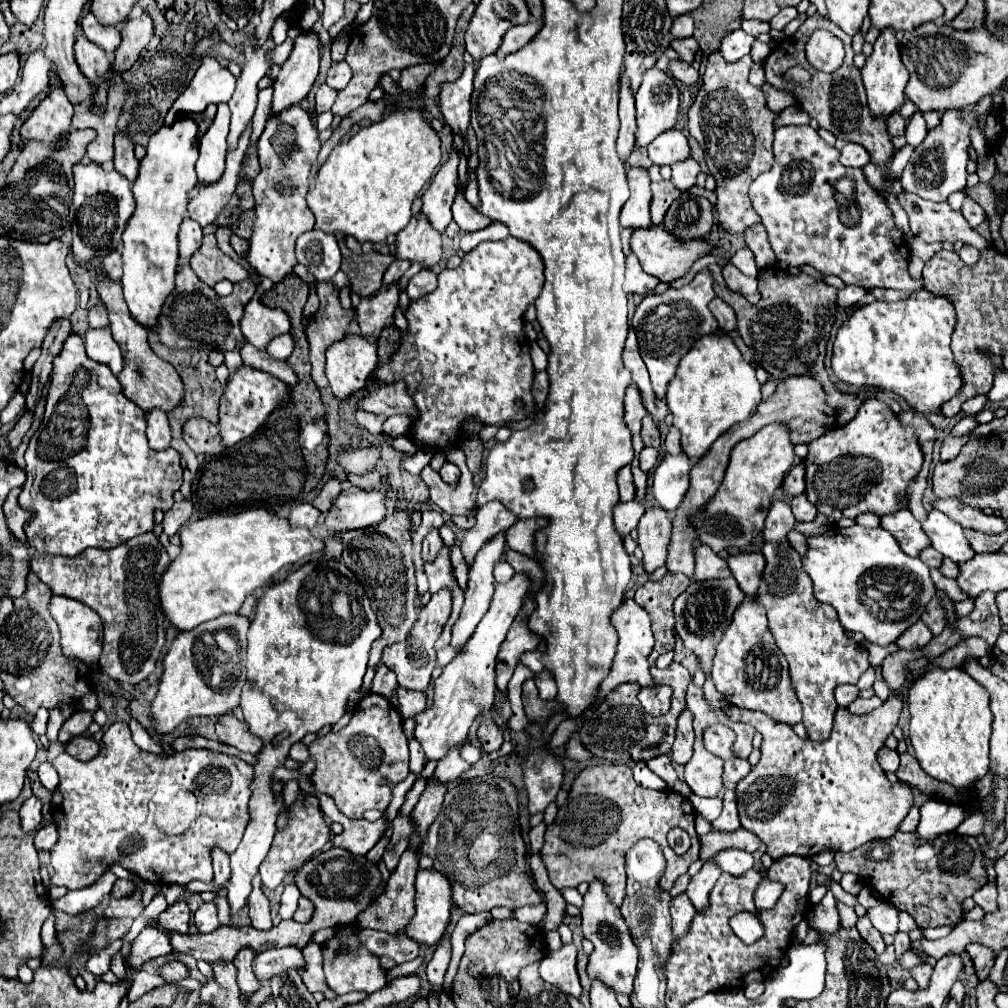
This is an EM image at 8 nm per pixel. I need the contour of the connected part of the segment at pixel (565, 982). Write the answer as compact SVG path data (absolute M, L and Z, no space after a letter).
M564 944L560 950L546 952L544 960L540 962L540 976L544 982L550 982L562 992L578 998L582 986L576 974L576 946Z

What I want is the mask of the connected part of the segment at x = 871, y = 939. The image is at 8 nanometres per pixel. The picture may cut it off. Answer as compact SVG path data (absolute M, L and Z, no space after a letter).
M864 916L864 918L860 918L858 920L858 924L856 924L856 928L858 928L858 932L860 932L860 936L874 948L874 952L880 956L884 950L886 950L886 944L884 944L884 940L882 940L882 936L880 936L880 932L870 924L870 920L868 920L868 916Z

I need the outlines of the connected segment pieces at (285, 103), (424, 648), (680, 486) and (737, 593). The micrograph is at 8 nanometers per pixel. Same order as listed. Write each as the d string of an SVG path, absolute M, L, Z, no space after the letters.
M302 30L298 34L292 54L284 62L274 82L272 112L280 112L292 104L300 104L308 96L318 76L320 50L322 42L314 30Z
M440 588L436 594L432 594L432 600L428 604L422 606L422 612L420 612L420 618L418 618L418 624L414 624L410 636L404 640L404 642L398 642L398 644L392 644L384 650L382 654L382 662L392 670L396 672L398 676L398 684L402 688L408 688L408 690L426 690L428 684L430 684L430 676L432 676L432 670L434 670L434 664L436 664L436 652L434 652L434 642L438 640L446 620L450 618L450 612L452 612L452 592L450 588Z
M666 454L654 470L652 492L660 508L672 512L680 506L690 486L690 458L686 454Z
M724 578L724 580L706 580L706 582L692 582L674 602L674 614L676 614L676 632L682 638L684 646L692 650L708 674L712 668L712 658L716 654L716 646L722 638L722 632L732 622L732 614L738 608L738 604L744 600L744 592L738 588L736 580Z

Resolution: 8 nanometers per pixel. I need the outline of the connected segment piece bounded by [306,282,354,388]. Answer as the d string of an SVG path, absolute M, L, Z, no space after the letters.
M316 282L316 294L320 298L318 312L310 318L306 328L306 338L310 344L310 364L312 380L318 388L326 388L328 380L324 374L324 352L330 344L344 338L350 320L354 318L352 310L344 310L338 300L338 290L332 282Z

